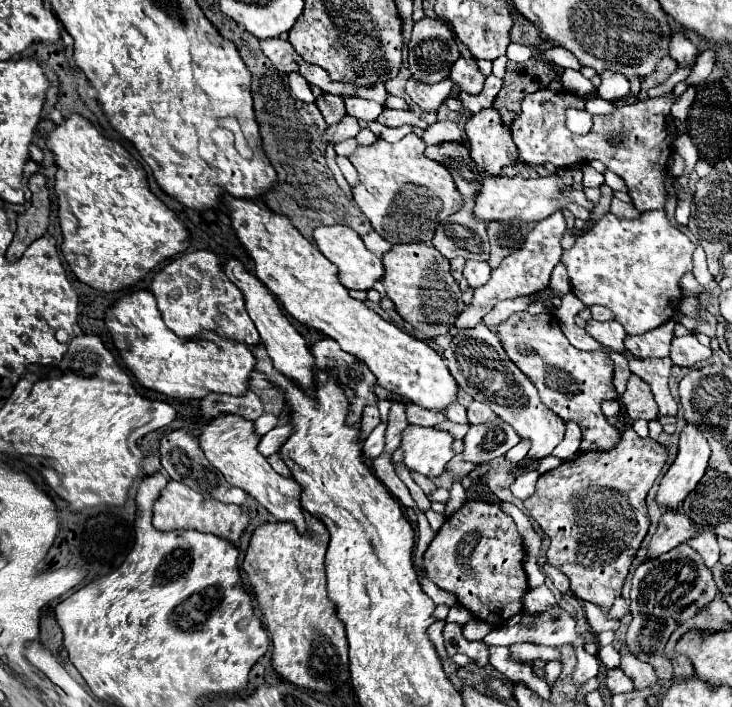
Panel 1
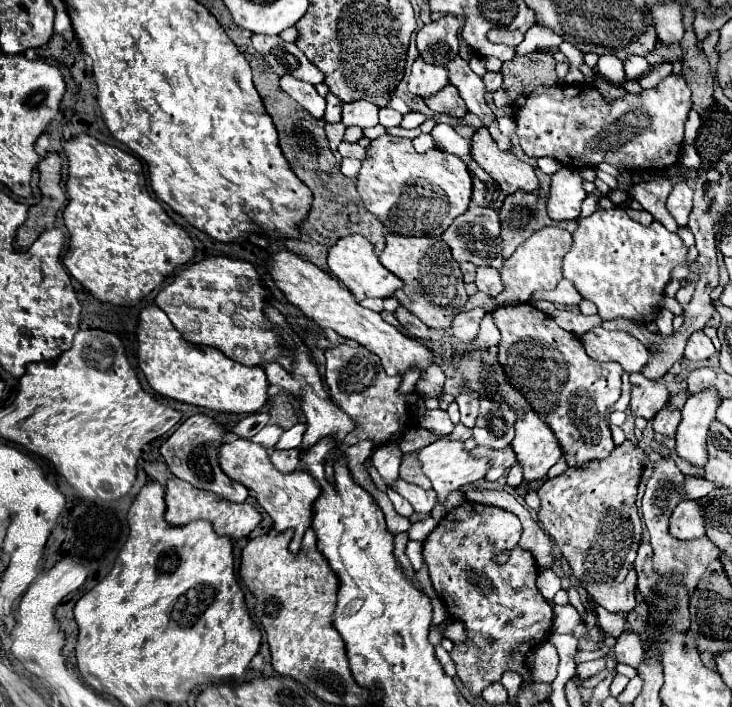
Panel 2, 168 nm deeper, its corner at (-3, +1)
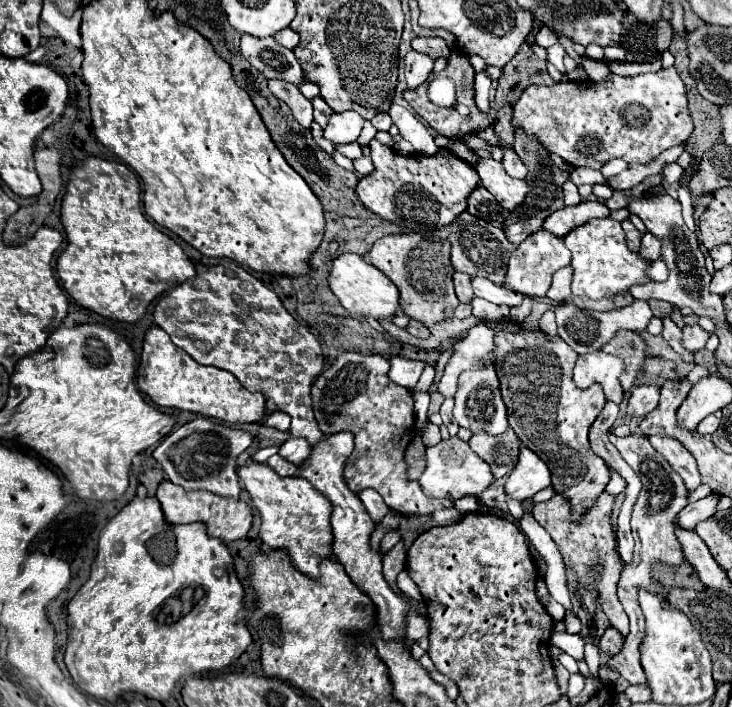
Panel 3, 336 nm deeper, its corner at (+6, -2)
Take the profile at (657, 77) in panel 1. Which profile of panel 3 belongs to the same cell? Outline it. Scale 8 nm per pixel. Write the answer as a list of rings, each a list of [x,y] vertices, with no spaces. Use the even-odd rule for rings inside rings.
[[[629,10],[623,18],[623,38],[621,46],[625,48],[627,62],[653,62],[669,48],[673,30],[665,18],[659,18],[655,24],[645,24],[637,20]]]

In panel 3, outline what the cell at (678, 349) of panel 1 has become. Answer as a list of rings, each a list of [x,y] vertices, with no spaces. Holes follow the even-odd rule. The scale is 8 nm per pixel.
[[[699,324],[683,328],[683,346],[687,350],[697,352],[697,350],[701,350],[705,346],[707,340],[709,340],[709,332],[705,332]]]

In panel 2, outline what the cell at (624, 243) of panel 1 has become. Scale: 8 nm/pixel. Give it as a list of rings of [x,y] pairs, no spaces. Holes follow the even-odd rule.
[[[622,207],[614,209],[598,209],[590,217],[582,219],[572,235],[572,247],[564,255],[562,261],[562,273],[564,279],[572,281],[578,293],[592,301],[598,307],[598,315],[602,319],[614,319],[614,317],[624,317],[632,323],[648,325],[658,319],[660,315],[660,303],[664,299],[664,289],[670,281],[670,273],[678,265],[688,265],[688,247],[684,241],[678,237],[678,233],[672,233],[660,225],[660,221],[652,221],[648,227],[630,219]]]

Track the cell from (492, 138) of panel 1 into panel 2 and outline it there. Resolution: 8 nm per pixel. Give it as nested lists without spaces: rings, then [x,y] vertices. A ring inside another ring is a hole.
[[[488,127],[474,131],[472,157],[506,193],[514,193],[516,189],[534,191],[538,187],[534,167],[518,159],[514,153],[502,151],[492,139]]]

